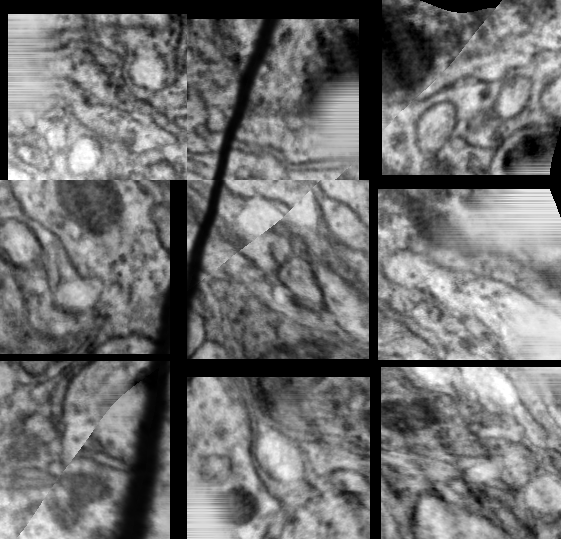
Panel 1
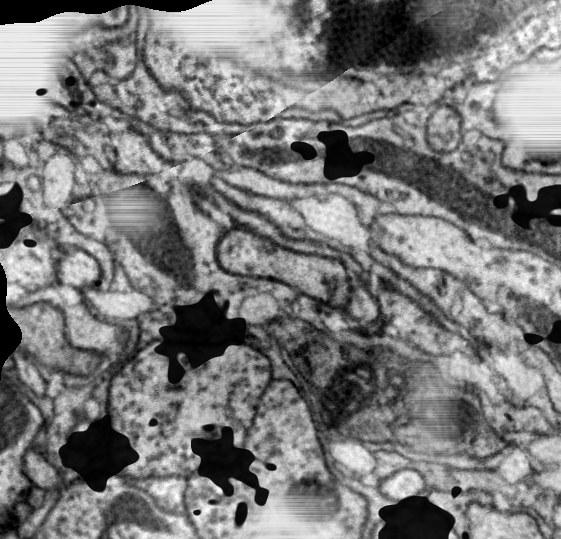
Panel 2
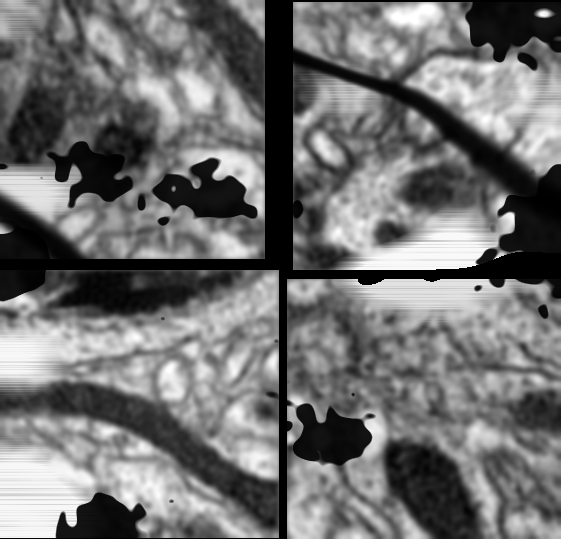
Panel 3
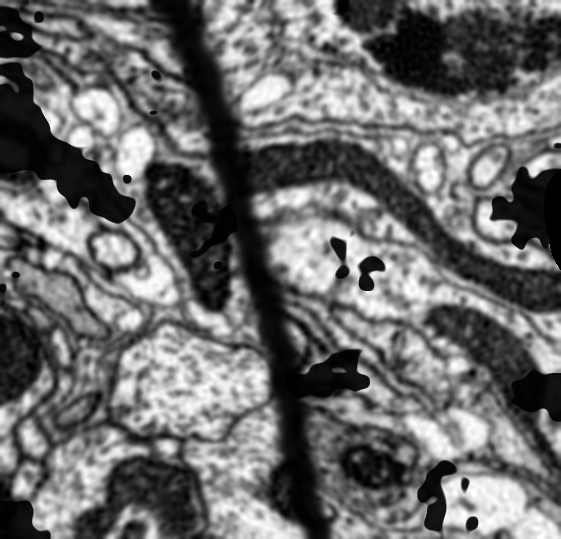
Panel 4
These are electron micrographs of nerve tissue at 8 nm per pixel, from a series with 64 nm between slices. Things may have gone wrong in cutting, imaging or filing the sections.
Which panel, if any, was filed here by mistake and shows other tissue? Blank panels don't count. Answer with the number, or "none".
none

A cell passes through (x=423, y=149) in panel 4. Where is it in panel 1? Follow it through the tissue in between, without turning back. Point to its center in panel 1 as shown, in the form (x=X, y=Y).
(x=435, y=128)

